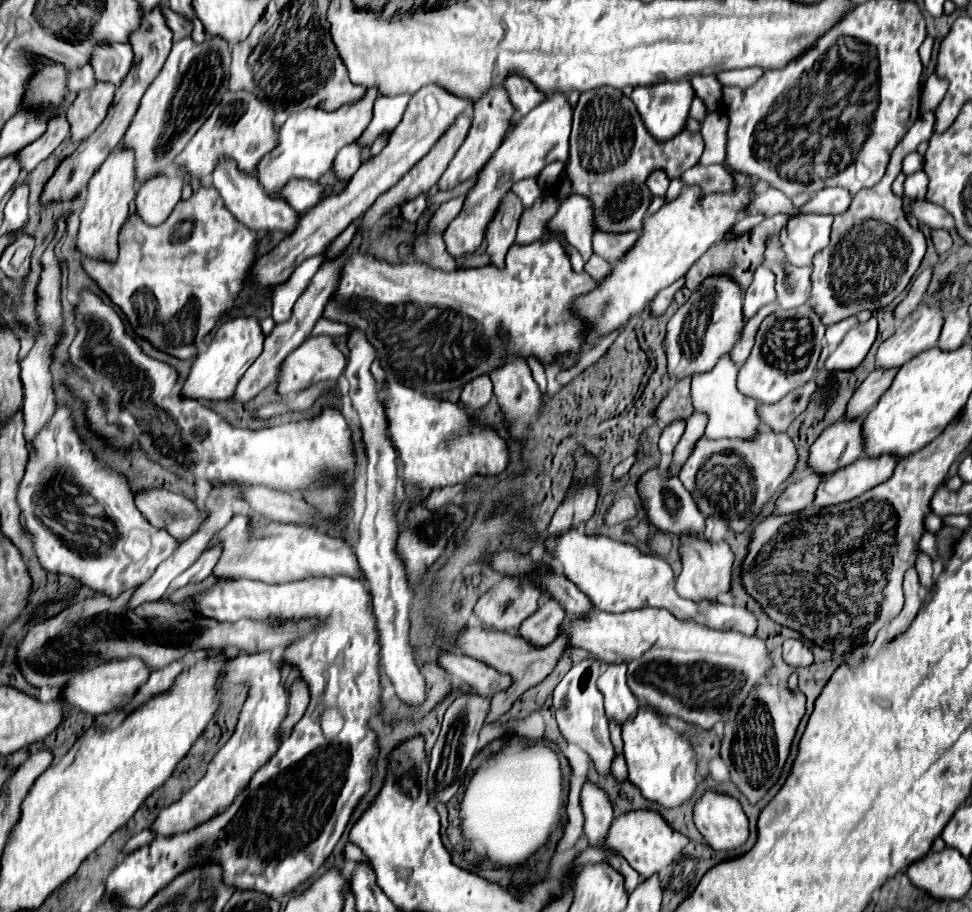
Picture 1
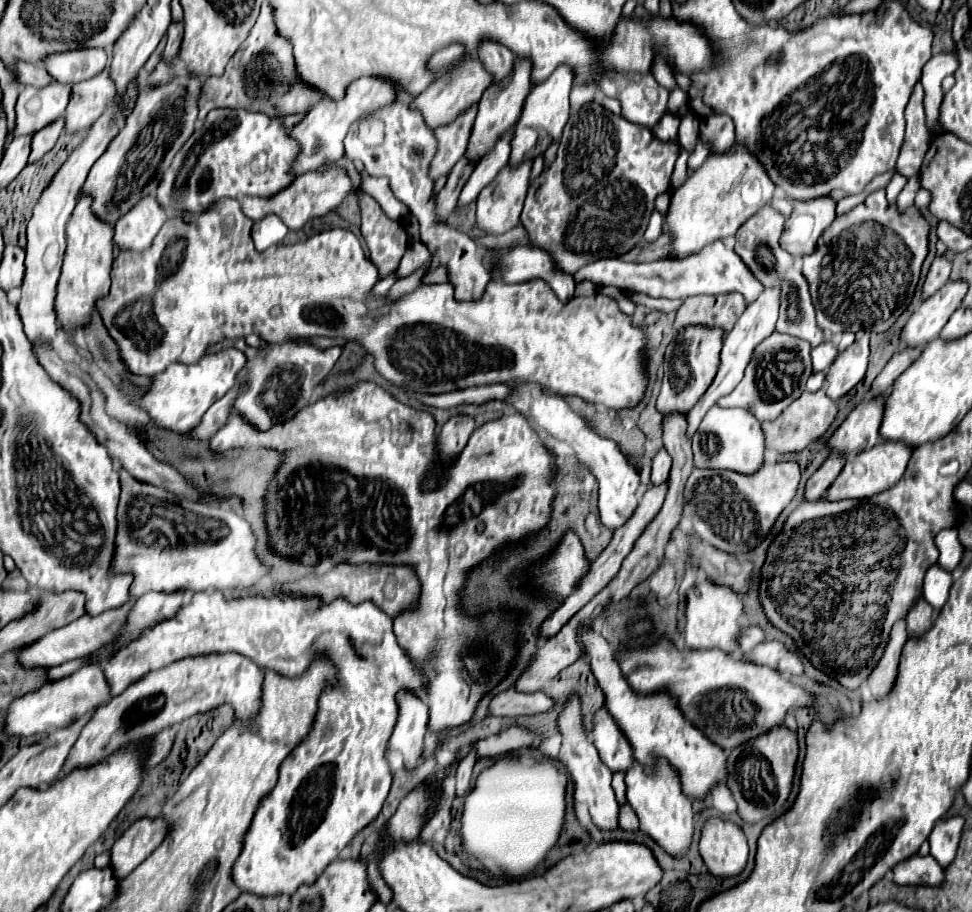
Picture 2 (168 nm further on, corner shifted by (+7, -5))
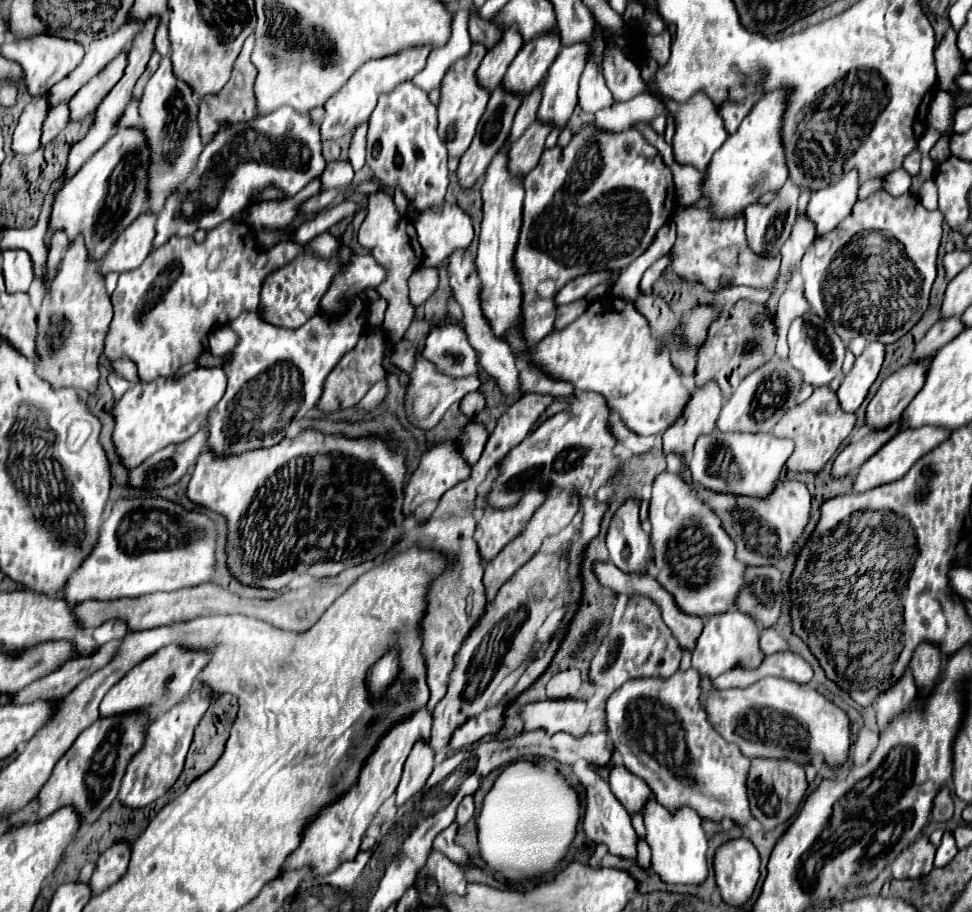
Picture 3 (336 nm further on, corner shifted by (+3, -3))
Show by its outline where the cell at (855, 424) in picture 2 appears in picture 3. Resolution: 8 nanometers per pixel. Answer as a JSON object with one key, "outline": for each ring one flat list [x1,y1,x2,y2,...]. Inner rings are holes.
{"outline":[[909,363,889,375,875,397,869,401,865,411,865,421,869,429,885,429,897,423,901,419,903,409,909,405,909,401,917,395,917,391,925,383,925,363]]}

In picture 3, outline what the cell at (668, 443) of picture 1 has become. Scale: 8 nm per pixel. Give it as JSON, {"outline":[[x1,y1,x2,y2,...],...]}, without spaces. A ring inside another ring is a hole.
{"outline":[[669,471,653,481,649,507,653,563,659,569,657,581,675,597,681,611,709,617,735,609,735,595,743,583,745,565,735,559,735,545,721,529,721,519,703,505,691,485]]}

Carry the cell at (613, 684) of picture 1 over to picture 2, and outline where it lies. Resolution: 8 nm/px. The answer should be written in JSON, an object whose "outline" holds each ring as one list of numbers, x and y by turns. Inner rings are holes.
{"outline":[[601,707,595,715,593,739,601,761,607,765,611,773,627,773,631,769,633,751,605,707]]}

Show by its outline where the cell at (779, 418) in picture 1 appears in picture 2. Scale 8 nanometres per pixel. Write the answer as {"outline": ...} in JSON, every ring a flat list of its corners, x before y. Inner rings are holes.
{"outline":[[819,389,815,393,809,393,805,391,797,401,793,401,793,405,789,405,775,421,767,421,763,423,763,433,765,433,765,443,767,443,767,449,771,451,777,451,781,455,785,453,799,453,803,451,809,443,821,439,827,429,831,427,831,423,835,421,835,415,837,415,837,403,833,399,829,399,825,395,825,389]]}

